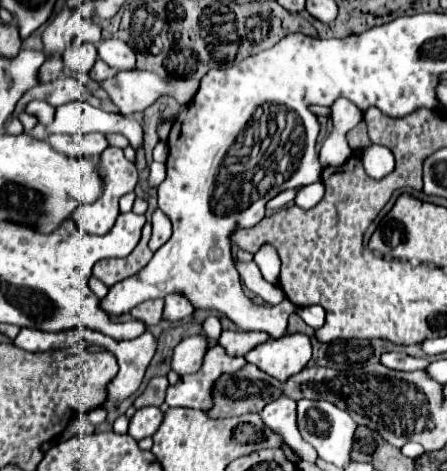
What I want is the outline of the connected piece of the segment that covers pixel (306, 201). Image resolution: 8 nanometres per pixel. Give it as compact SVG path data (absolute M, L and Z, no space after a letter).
M318 181L318 183L310 184L308 187L300 187L300 191L294 197L294 203L298 207L308 210L310 207L314 207L322 197L324 197L324 184Z

